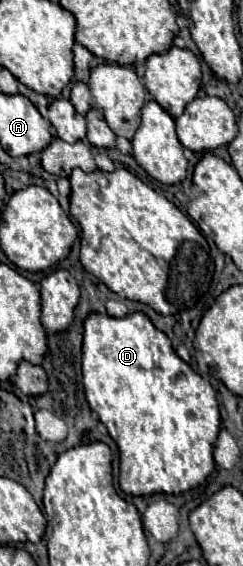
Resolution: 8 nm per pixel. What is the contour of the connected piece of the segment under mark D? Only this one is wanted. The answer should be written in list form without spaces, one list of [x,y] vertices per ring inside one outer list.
[[[137,311],[115,319],[91,313],[84,321],[82,375],[84,394],[91,409],[99,415],[99,421],[119,447],[119,487],[123,493],[133,497],[153,493],[179,495],[199,487],[213,473],[213,445],[221,429],[215,391],[177,357],[167,335],[155,329],[147,315]]]

